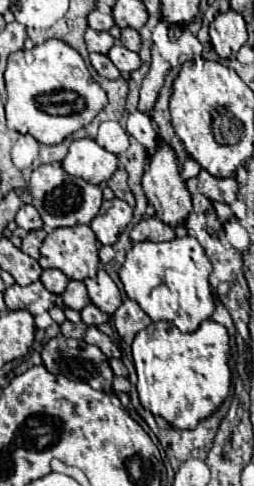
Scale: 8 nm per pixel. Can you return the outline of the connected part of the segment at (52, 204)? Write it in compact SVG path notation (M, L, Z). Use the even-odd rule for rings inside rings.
M45 164L39 166L33 174L31 174L31 184L29 184L29 192L33 196L33 206L37 208L37 212L41 214L45 226L49 228L61 228L61 226L77 226L77 224L89 224L103 202L103 192L99 186L87 184L81 178L69 176L67 172L63 172L63 168L59 168L57 164Z

